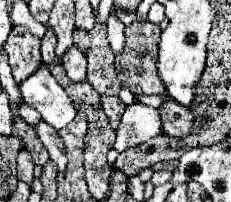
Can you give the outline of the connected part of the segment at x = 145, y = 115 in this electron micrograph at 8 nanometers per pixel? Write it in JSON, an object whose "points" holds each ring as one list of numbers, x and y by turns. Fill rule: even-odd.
{"points":[[131,103,121,117,113,147,117,151,125,151,129,147,147,143,149,139,155,139,159,135,163,135,159,111,143,103]]}

